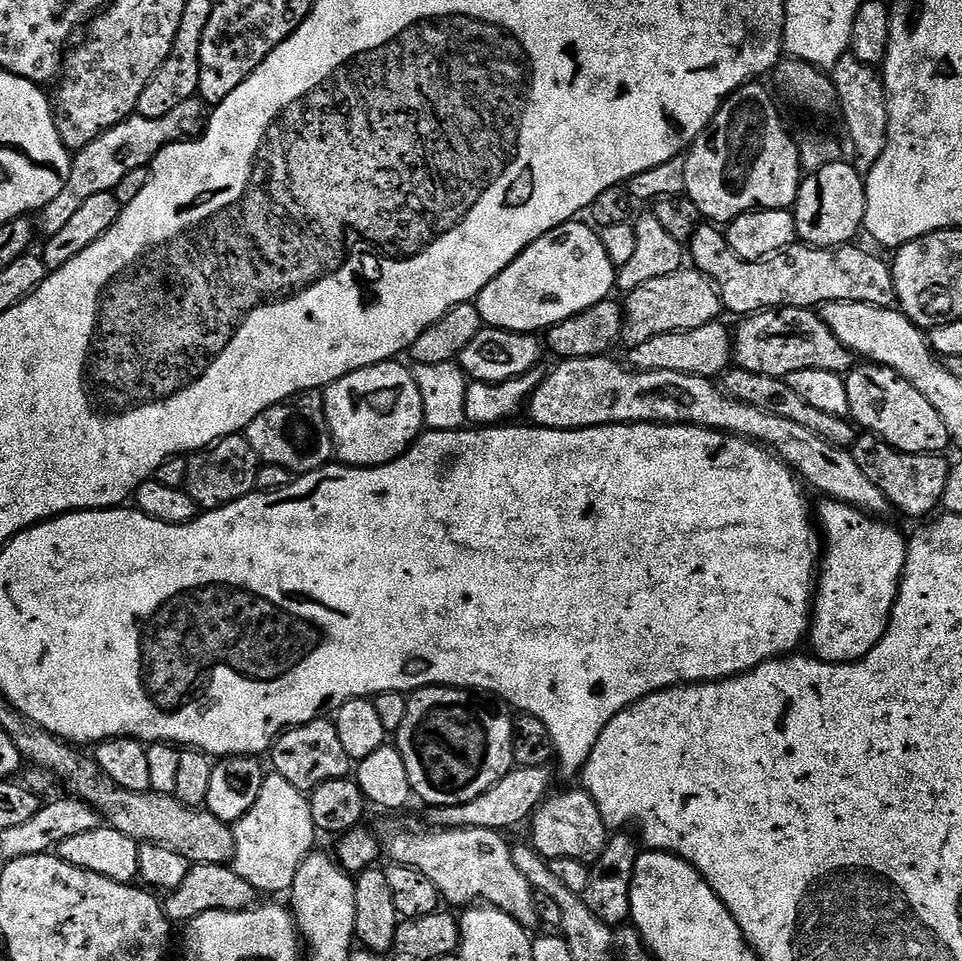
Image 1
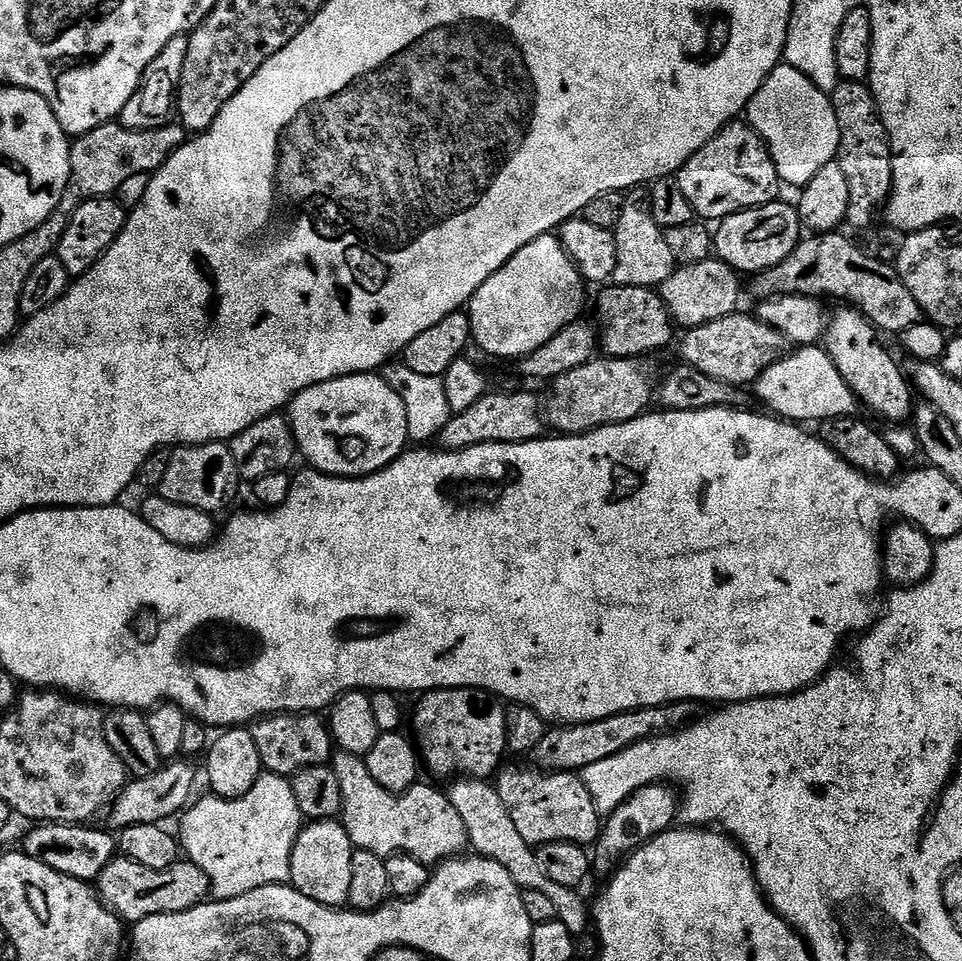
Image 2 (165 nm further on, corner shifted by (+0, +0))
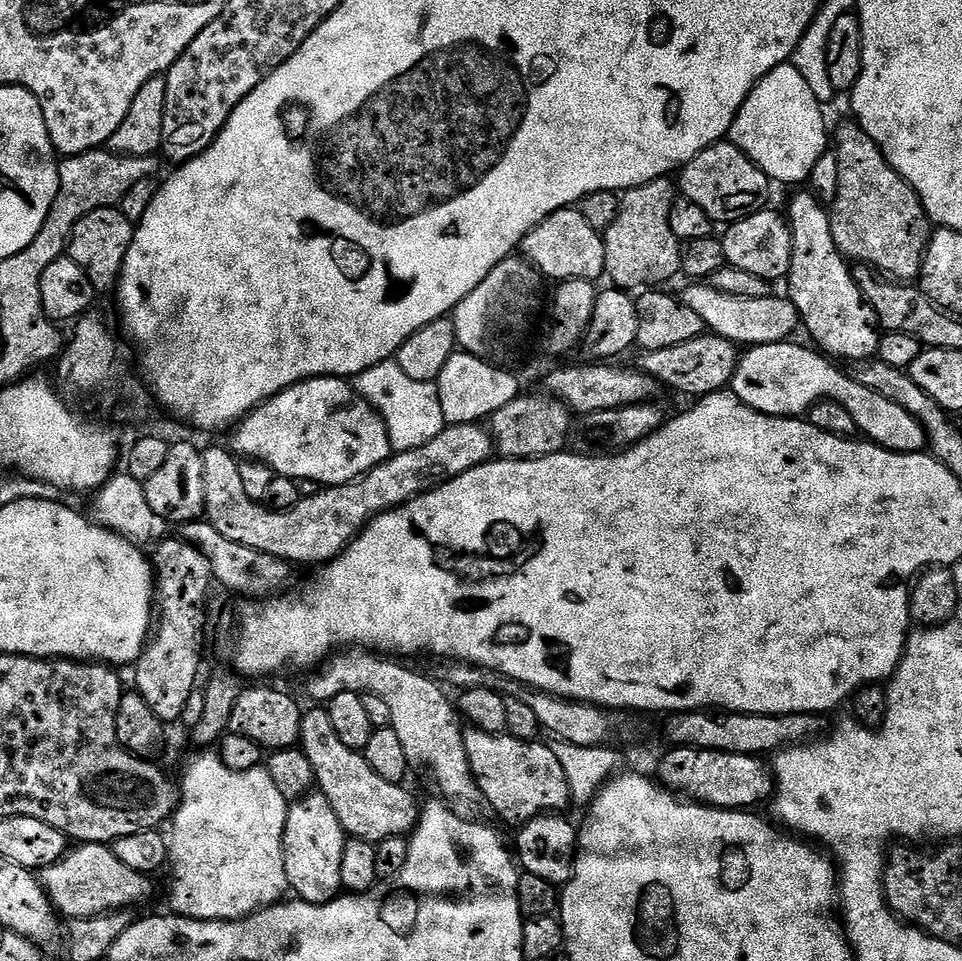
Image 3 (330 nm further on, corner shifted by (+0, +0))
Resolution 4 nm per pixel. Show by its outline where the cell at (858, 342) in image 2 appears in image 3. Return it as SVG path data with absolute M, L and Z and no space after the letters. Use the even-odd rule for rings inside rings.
M808 190L798 193L789 202L786 219L792 235L792 253L786 277L786 296L800 315L803 331L812 335L811 343L821 353L837 361L870 360L880 351L881 333L876 315L860 293L846 257L836 248L828 214L829 209L820 197Z

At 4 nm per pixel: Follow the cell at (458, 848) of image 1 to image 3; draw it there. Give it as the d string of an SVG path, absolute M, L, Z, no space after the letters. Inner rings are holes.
M312 707L316 708L309 711L307 709L303 713L298 747L306 754L306 758L310 758L310 766L314 766L316 775L316 788L327 798L330 806L334 806L334 814L338 814L338 822L342 822L344 833L353 840L365 840L374 845L381 844L386 838L407 837L416 827L416 822L420 818L418 803L416 804L415 798L407 792L407 787L404 784L386 782L386 778L378 778L378 774L374 774L370 762L366 762L364 753L350 750L350 746L345 746L338 738L338 734L334 734L334 725L330 722L327 707Z

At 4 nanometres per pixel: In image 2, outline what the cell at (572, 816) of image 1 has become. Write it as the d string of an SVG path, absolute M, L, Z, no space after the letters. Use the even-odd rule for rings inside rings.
M501 767L494 786L518 834L522 834L528 844L539 846L550 842L574 842L585 846L595 845L600 837L602 814L598 806L594 806L590 790L586 790L583 779L577 773L542 772L531 767L515 772L508 767Z

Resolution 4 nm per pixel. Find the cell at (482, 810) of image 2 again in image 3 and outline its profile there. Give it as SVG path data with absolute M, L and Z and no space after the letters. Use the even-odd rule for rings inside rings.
M340 650L323 665L324 672L309 678L308 692L316 702L327 702L347 692L368 693L382 698L390 709L390 727L406 749L408 765L413 769L421 768L426 775L432 776L437 790L441 792L437 793L452 811L465 818L479 817L476 815L485 811L486 805L472 776L464 742L465 729L457 705L448 701L449 693L435 679L432 681L404 664L407 663L397 662L372 650Z

